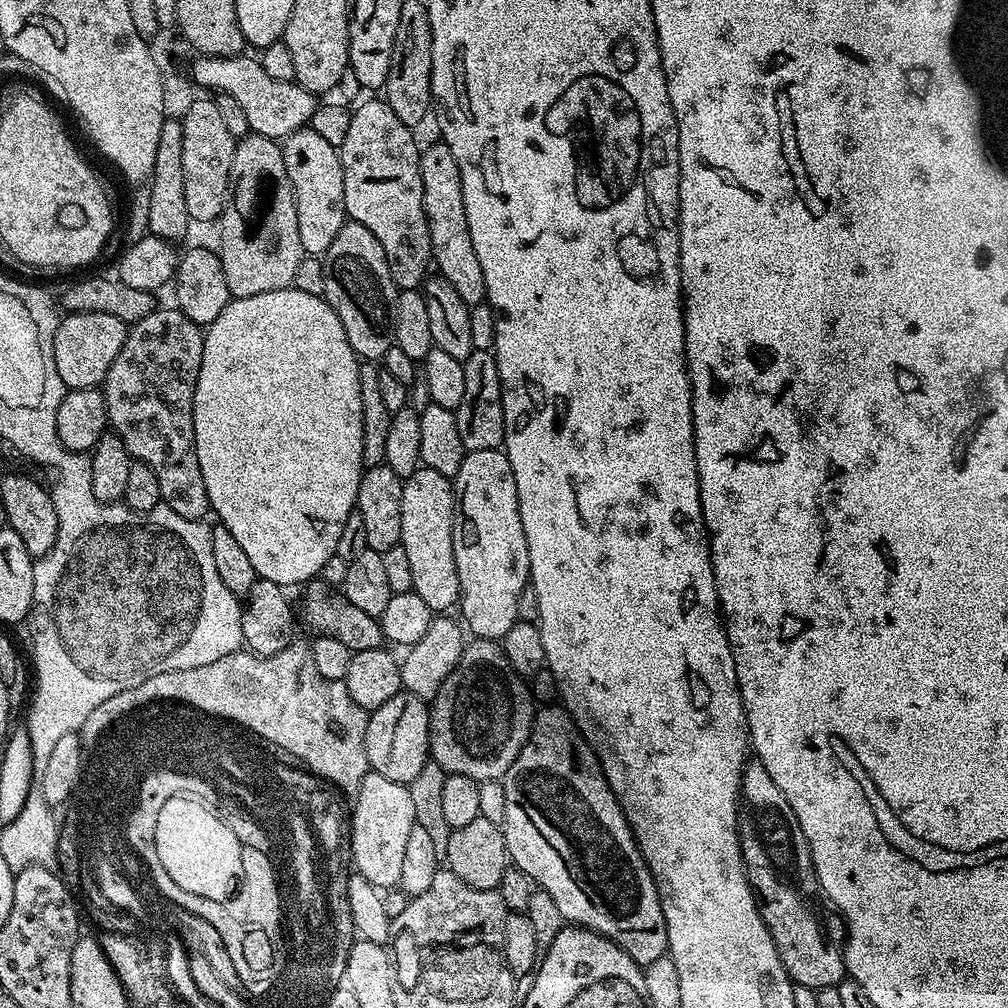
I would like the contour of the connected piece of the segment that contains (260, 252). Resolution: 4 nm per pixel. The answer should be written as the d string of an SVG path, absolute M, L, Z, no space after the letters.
M248 134L237 143L236 153L232 159L230 202L225 203L224 211L218 220L219 224L218 255L228 283L228 291L233 297L273 292L292 284L294 270L298 270L298 262L302 258L296 195L292 193L292 184L288 181L281 145L273 137Z

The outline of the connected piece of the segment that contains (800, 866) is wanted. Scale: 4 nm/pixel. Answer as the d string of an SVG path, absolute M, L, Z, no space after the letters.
M759 762L744 765L740 790L743 803L756 811L756 816L739 821L740 853L748 881L762 905L764 921L782 958L782 966L786 966L793 984L817 990L834 988L846 976L844 954L839 947L828 945L828 936L820 925L820 912L816 909L816 871L802 826L794 810L790 810L786 794L774 786L774 778L766 774Z

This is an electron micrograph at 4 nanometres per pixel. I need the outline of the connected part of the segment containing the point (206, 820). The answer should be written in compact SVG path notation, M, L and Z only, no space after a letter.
M173 801L164 808L164 812L158 813L156 827L160 832L155 832L154 842L158 850L158 858L162 858L162 866L170 878L190 894L198 894L203 898L225 898L232 887L236 885L236 876L240 873L240 851L238 846L240 839L230 830L226 822L217 816L208 816L204 808L197 804L187 804L185 801Z

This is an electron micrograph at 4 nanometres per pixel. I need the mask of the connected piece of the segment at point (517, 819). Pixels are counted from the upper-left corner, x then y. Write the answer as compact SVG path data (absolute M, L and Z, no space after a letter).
M557 708L545 710L544 716L548 720L542 721L541 724L539 721L533 727L532 733L528 735L528 741L522 746L518 758L512 763L510 770L505 774L502 781L506 794L506 818L502 825L502 831L511 867L522 870L522 874L526 874L539 891L550 894L550 898L554 898L555 905L558 906L558 910L562 910L564 919L569 925L591 928L593 932L597 932L599 936L605 936L607 940L620 947L623 952L630 954L630 958L634 958L636 964L641 966L649 964L654 962L654 958L665 956L668 951L666 922L662 914L660 895L656 889L656 883L650 874L644 855L640 852L640 847L636 844L636 838L632 834L632 827L628 825L626 814L622 810L614 790L610 790L608 779L604 777L604 771L600 769L600 762L596 759L596 753L592 751L592 747L589 746L587 740L574 727L573 721L565 718L561 709Z

